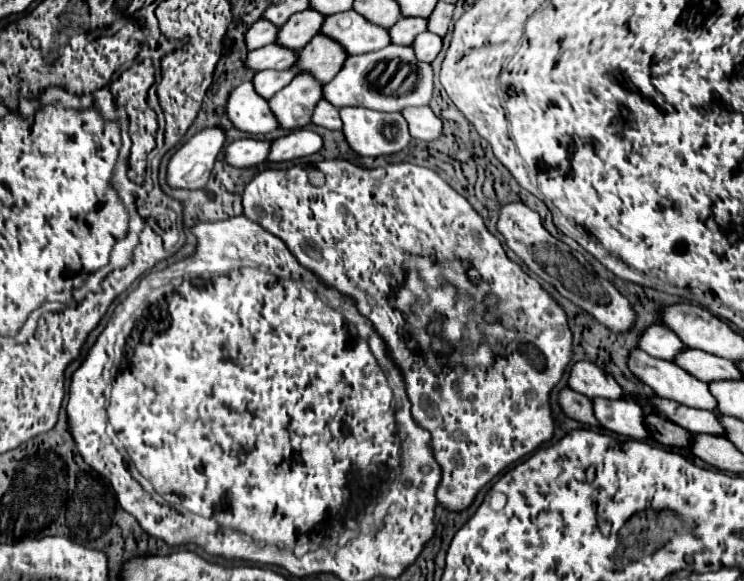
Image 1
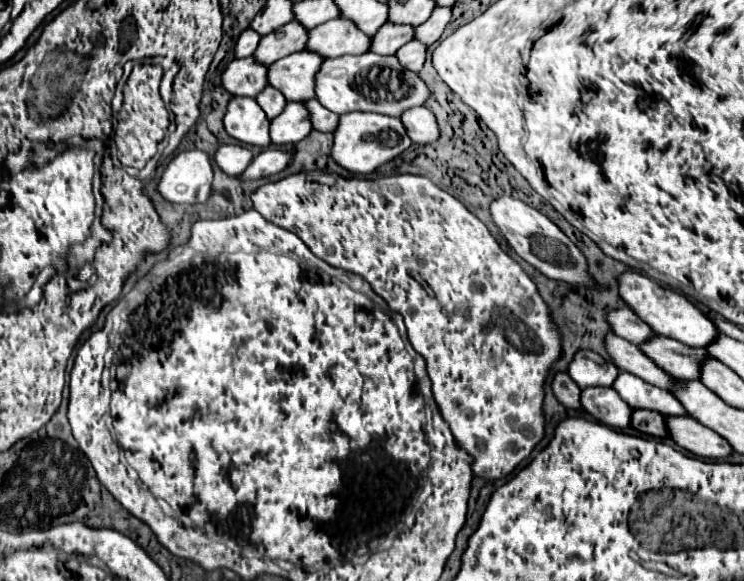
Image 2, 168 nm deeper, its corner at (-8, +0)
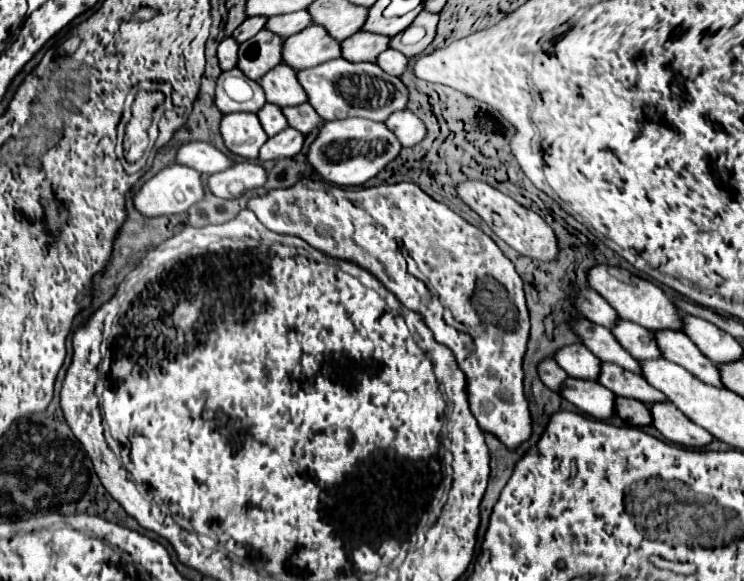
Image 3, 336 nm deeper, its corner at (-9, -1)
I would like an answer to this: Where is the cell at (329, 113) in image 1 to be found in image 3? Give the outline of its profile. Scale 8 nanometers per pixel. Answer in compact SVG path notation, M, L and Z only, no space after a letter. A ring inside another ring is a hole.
M306 102L300 106L294 106L294 108L284 108L282 114L286 116L288 126L300 130L302 134L308 134L310 130L314 130L322 124L320 118L316 118L316 112Z

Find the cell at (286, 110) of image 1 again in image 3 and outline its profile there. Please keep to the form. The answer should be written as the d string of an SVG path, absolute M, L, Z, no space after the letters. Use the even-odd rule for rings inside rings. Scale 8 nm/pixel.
M286 128L282 130L276 138L270 138L262 148L260 148L260 162L268 162L268 160L280 160L280 158L292 158L302 150L304 144L304 134L300 134L294 128Z

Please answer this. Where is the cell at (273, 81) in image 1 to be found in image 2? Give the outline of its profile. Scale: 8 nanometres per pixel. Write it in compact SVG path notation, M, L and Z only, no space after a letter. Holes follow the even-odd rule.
M267 85L267 87L257 95L257 103L259 103L261 109L265 111L265 115L267 115L269 119L273 119L273 117L277 117L277 115L283 111L283 107L285 107L287 101L283 99L283 93L281 93L279 89Z

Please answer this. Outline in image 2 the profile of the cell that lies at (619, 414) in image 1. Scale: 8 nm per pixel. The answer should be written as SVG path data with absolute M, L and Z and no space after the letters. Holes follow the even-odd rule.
M583 389L581 405L603 425L613 429L631 427L633 409L615 393L615 389Z

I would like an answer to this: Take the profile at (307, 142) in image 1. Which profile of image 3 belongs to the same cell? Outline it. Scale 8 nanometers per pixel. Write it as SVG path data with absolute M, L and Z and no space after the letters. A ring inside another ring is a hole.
M244 160L232 164L228 170L208 176L206 186L216 198L230 200L230 198L240 198L248 190L264 186L264 182L266 182L266 170L256 162Z

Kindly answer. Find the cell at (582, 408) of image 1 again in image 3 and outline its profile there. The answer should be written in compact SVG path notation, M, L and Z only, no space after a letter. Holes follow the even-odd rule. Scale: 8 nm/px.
M544 358L538 362L538 376L544 382L544 386L548 386L550 390L556 390L556 392L560 390L562 382L566 378L564 370L556 364L554 358Z

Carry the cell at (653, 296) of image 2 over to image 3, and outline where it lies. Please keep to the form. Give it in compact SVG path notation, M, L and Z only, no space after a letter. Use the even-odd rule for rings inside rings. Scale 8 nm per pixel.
M596 264L588 270L588 286L594 288L602 298L608 300L608 304L618 312L620 318L636 322L648 330L680 330L682 320L680 314L676 310L676 306L672 304L672 300L652 282L630 274L624 268L616 268L616 266L608 266L608 264Z

